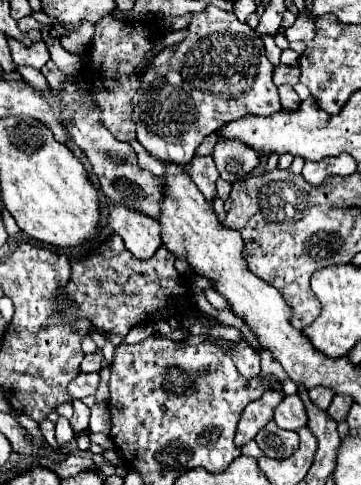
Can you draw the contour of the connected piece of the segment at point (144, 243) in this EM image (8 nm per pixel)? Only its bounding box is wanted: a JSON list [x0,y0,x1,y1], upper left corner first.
[108,206,162,258]

